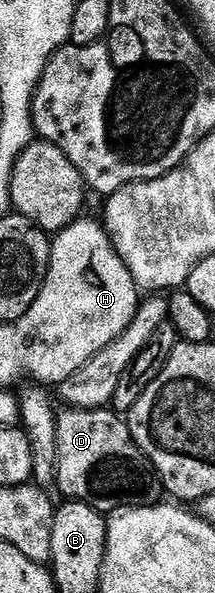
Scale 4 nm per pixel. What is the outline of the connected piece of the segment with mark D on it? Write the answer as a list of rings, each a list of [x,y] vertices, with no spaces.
[[[64,409],[64,414],[58,415],[57,424],[57,468],[58,493],[63,493],[64,499],[72,502],[84,502],[107,516],[111,511],[121,506],[145,506],[156,501],[161,494],[161,483],[150,460],[143,455],[141,448],[133,440],[131,429],[126,421],[116,414],[114,409],[77,410]]]

